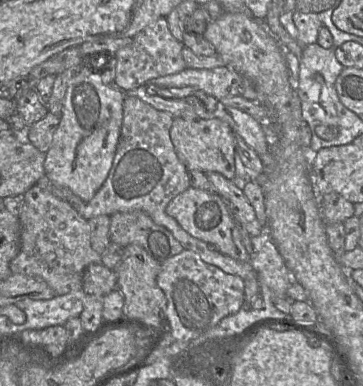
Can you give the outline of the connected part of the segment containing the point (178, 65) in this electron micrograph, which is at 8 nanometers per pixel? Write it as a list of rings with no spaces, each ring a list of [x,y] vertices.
[[[166,17],[157,19],[133,37],[130,45],[120,48],[114,57],[117,60],[114,86],[123,92],[137,89],[155,78],[178,73],[186,69],[182,57],[184,45],[170,32]]]

